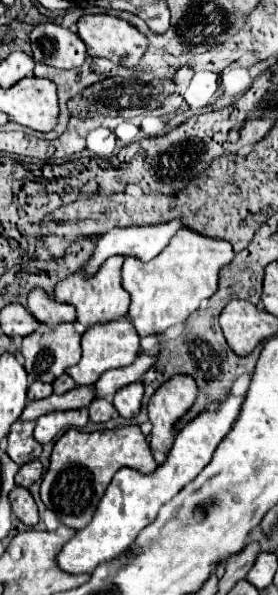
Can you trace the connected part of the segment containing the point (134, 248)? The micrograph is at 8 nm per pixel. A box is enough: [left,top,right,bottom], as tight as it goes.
[84,219,180,279]

